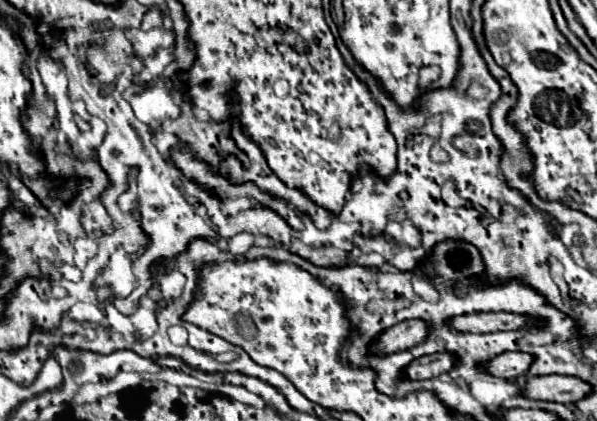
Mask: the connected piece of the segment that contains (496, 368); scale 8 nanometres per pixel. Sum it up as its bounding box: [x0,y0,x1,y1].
[487,351,535,379]

